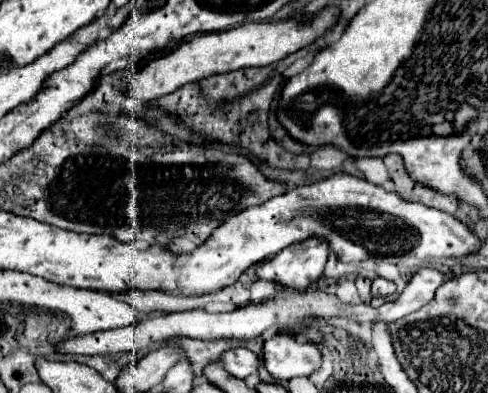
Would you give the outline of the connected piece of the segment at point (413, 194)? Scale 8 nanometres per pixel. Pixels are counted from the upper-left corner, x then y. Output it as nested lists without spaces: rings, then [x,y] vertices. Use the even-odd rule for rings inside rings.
[[[390,153],[388,157],[384,157],[384,163],[390,171],[390,179],[396,187],[396,193],[404,201],[416,201],[416,203],[440,209],[450,215],[456,213],[456,209],[458,209],[456,197],[448,197],[446,193],[436,193],[436,189],[428,189],[428,187],[422,187],[416,181],[412,181],[410,173],[404,169],[404,165],[402,165],[400,157],[396,157],[396,153]]]

